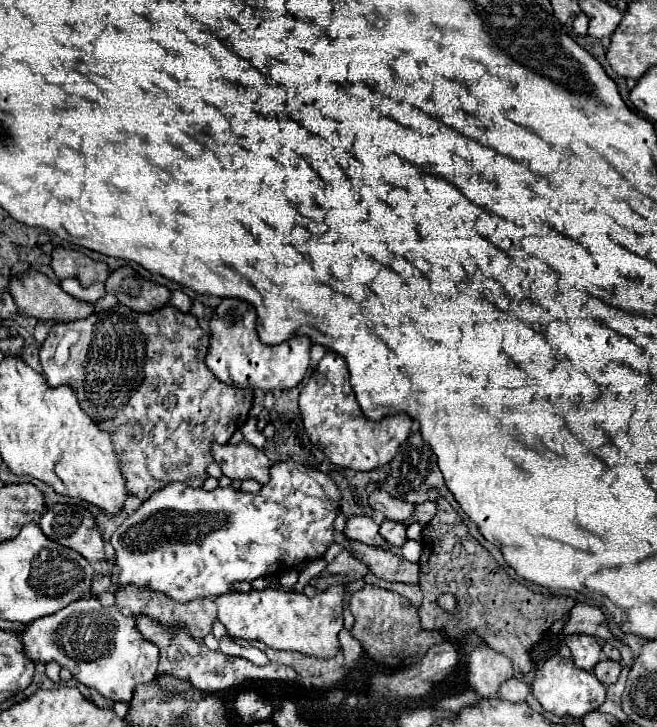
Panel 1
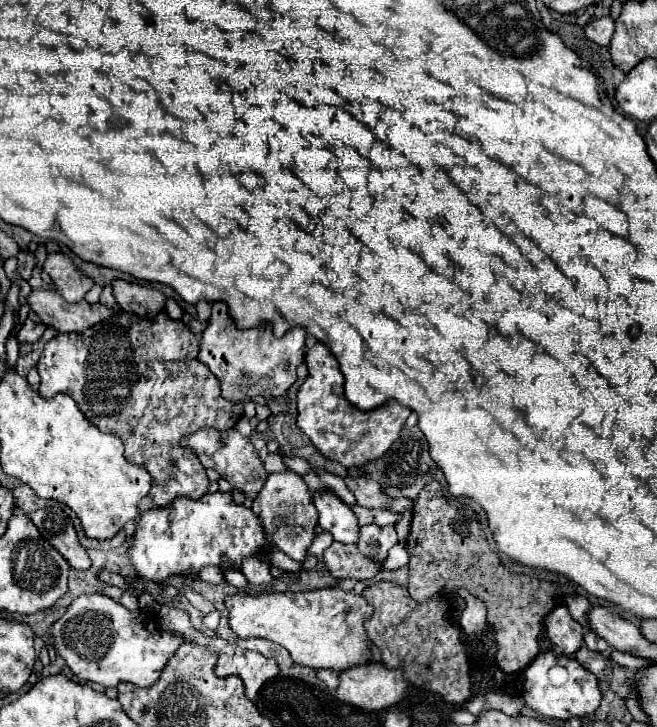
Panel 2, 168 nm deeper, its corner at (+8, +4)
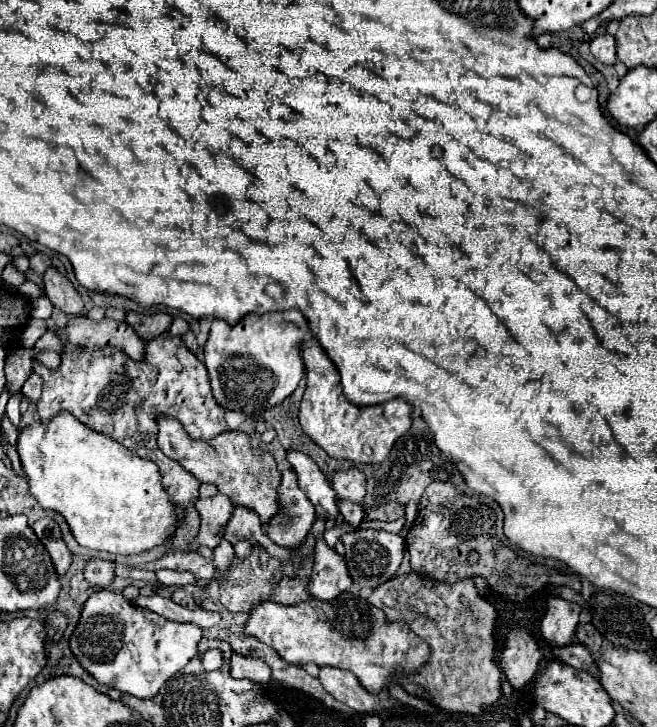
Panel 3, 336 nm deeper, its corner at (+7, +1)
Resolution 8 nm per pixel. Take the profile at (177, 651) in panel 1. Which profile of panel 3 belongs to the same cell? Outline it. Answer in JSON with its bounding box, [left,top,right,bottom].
[231,654,271,684]

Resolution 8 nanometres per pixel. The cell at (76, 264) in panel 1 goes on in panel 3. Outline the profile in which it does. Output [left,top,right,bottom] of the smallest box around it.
[43,266,83,316]

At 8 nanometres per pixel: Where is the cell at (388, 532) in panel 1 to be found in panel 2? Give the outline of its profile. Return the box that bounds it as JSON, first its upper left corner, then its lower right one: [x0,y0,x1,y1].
[356,525,398,563]

